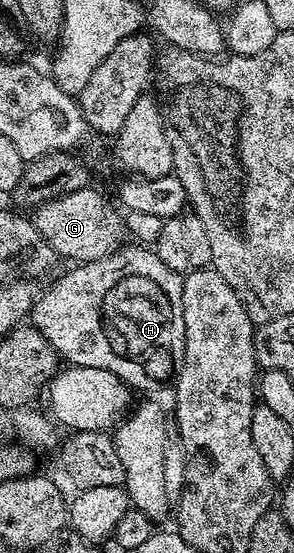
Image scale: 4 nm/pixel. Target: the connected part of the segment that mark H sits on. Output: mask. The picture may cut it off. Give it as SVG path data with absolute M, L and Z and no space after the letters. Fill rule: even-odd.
M134 247L138 249L119 248L118 252L110 253L106 257L101 257L98 261L88 261L79 264L78 269L71 273L66 273L51 289L46 289L37 294L34 308L30 310L28 317L35 329L48 339L48 343L54 348L55 354L62 357L71 366L80 367L100 367L112 371L125 385L130 386L131 390L138 389L158 389L166 380L169 382L175 376L176 366L184 359L184 307L182 306L182 279L183 274L172 271L172 267L167 267L165 263L160 263L160 259L154 254L153 248Z

